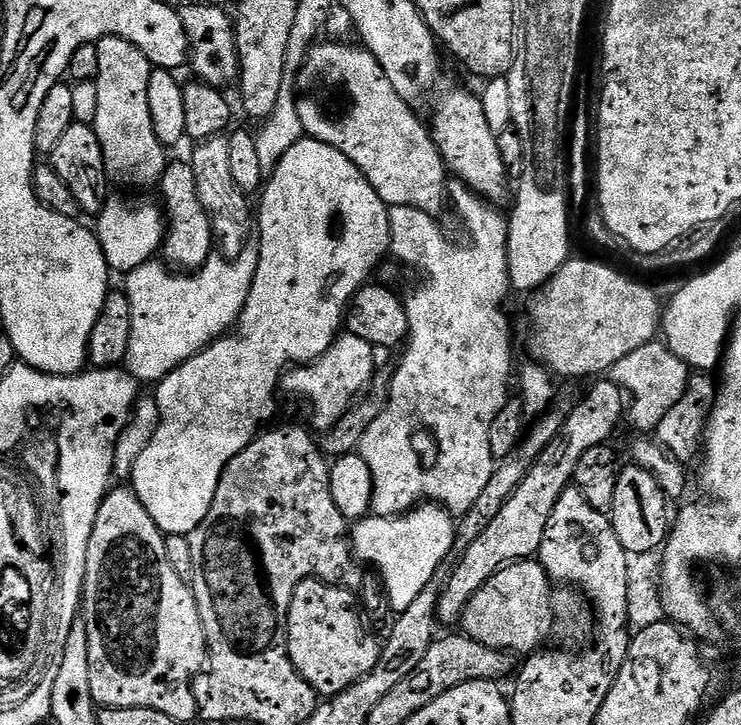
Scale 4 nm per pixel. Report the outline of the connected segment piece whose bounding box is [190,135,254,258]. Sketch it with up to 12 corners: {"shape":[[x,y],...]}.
{"shape":[[228,136],[190,157],[219,255],[242,254],[254,228],[234,183]]}

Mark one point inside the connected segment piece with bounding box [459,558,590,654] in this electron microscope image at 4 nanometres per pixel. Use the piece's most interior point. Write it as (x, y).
(516, 611)

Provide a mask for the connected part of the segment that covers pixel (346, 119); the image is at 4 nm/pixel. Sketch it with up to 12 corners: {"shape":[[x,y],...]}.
{"shape":[[355,43],[307,53],[345,88],[331,120],[297,99],[311,139],[385,204],[439,213],[450,176],[425,121]]}

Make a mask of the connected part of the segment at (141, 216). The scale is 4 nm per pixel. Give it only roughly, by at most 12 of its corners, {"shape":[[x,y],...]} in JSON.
{"shape":[[109,195],[95,217],[109,269],[127,274],[161,251],[155,199]]}

